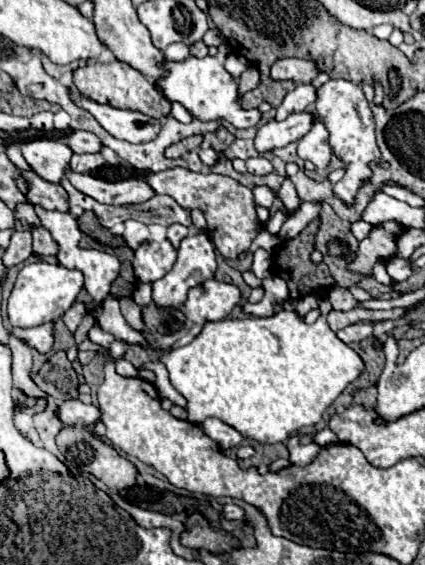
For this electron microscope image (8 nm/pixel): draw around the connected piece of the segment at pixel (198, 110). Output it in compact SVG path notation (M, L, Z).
M223 42L219 46L217 56L205 56L205 58L187 58L185 62L165 62L167 76L157 80L157 86L163 90L163 96L167 100L181 102L187 112L201 120L201 122L213 122L213 120L225 120L233 124L235 128L251 128L257 126L261 120L259 110L247 110L243 108L243 98L239 94L239 82L223 68L227 58L227 44Z

